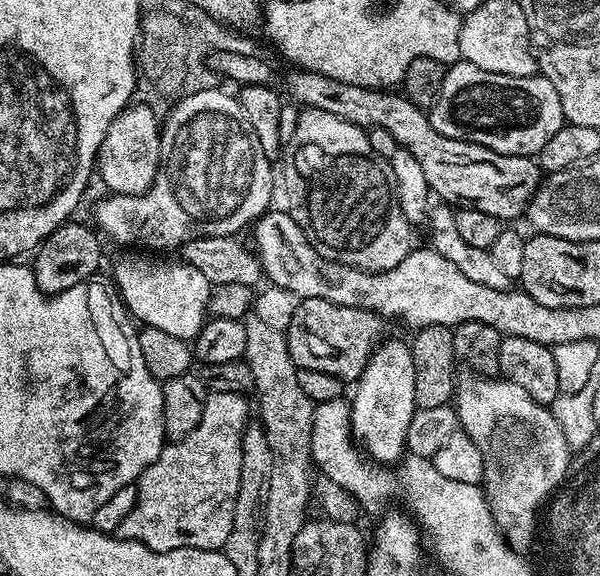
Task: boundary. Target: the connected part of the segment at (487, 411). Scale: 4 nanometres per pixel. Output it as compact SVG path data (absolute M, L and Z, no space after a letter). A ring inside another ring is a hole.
M469 370L463 371L457 377L452 404L458 413L461 431L470 436L472 442L476 442L482 457L490 460L489 489L494 497L494 510L498 520L507 527L507 531L510 531L510 539L514 544L525 547L530 541L536 504L542 495L549 492L550 487L554 487L555 481L562 476L566 466L566 453L570 447L565 442L560 422L556 420L547 405L537 404L528 394L524 394L524 390L520 390L520 386L516 386L510 380L479 376L478 373Z

